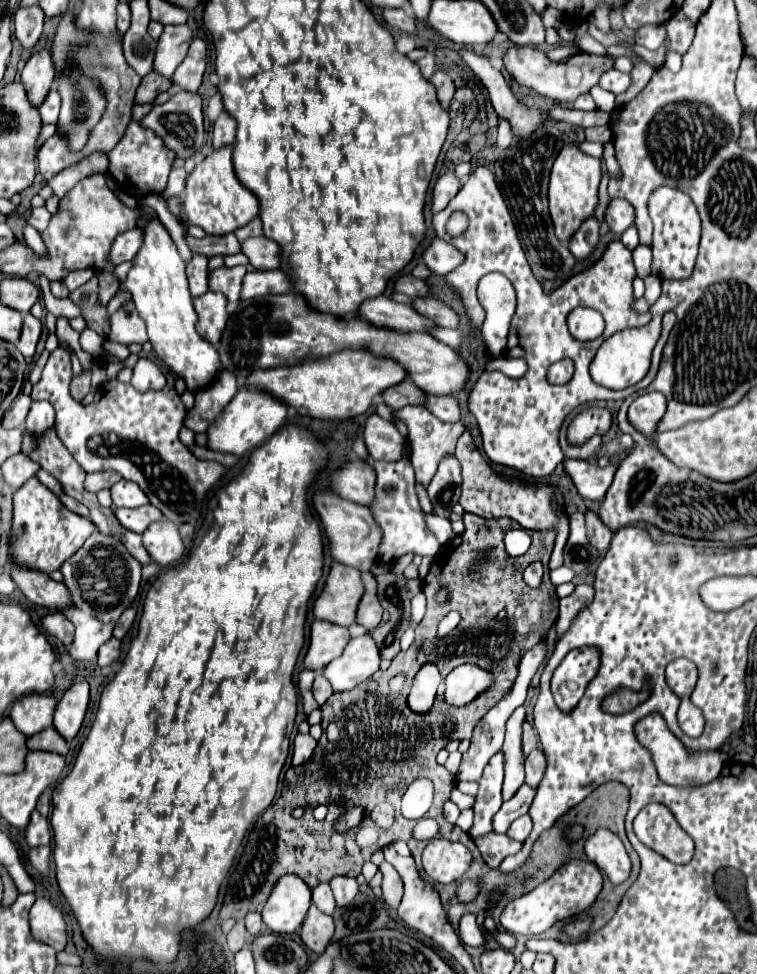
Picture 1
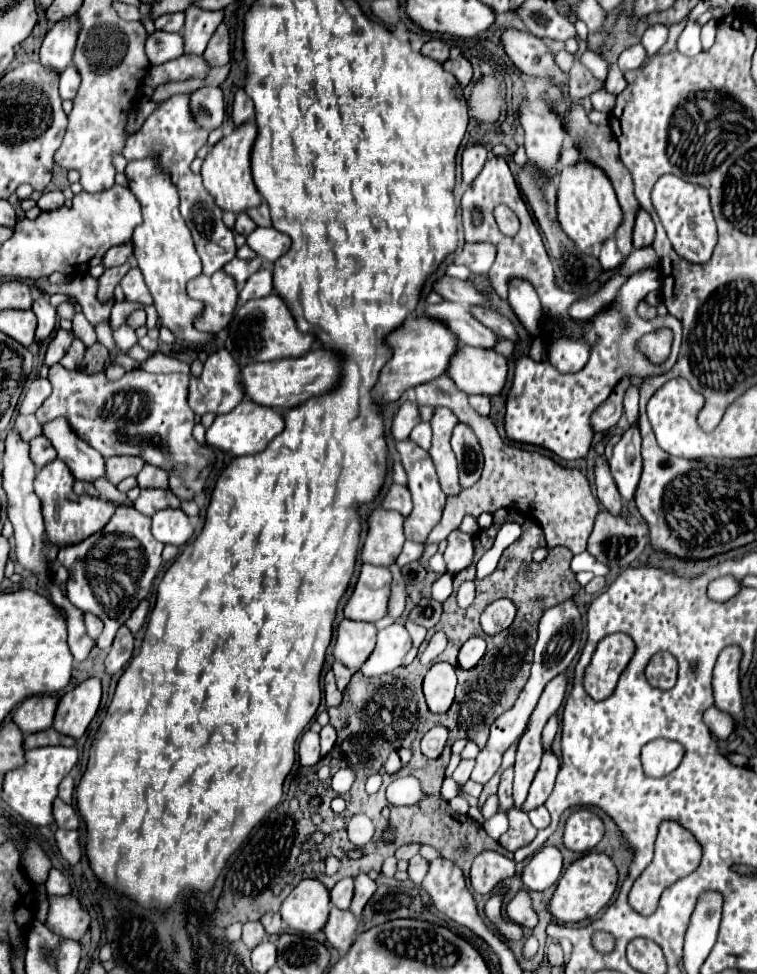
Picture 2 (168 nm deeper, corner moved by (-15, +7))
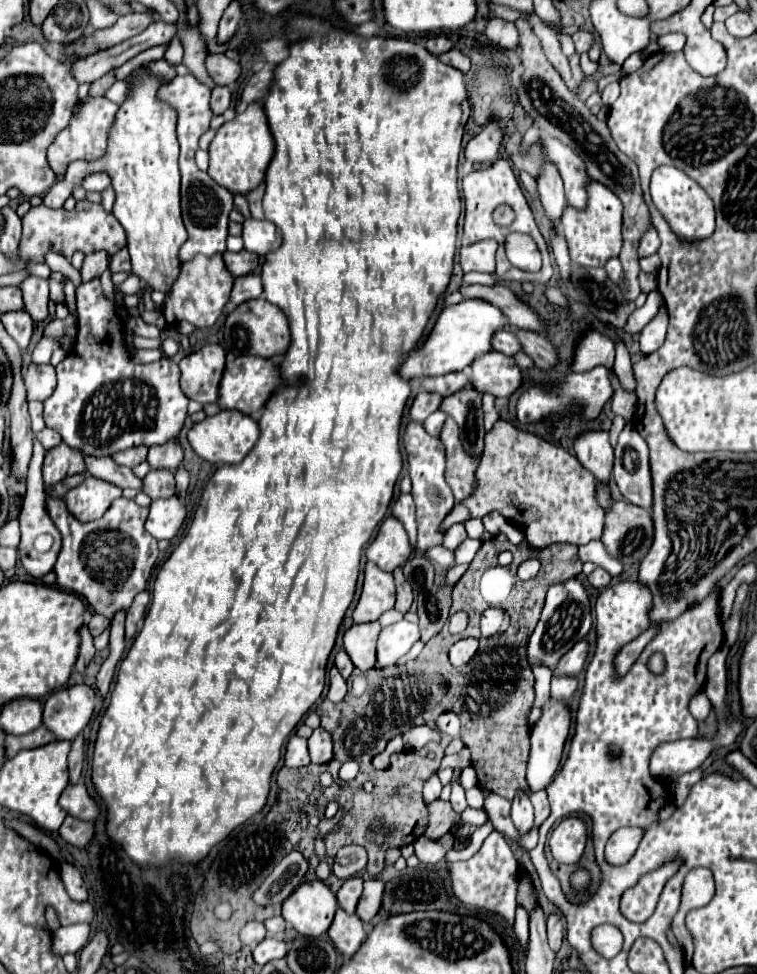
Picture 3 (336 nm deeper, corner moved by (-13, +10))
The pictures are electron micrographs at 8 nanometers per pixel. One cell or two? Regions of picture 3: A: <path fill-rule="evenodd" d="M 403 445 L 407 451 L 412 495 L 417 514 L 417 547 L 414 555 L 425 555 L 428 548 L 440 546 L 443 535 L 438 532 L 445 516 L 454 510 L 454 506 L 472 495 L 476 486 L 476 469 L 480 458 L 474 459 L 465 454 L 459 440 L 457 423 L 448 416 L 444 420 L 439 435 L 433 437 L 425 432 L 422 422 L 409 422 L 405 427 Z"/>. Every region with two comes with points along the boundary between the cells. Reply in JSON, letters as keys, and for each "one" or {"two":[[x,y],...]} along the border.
{"A":{"two":[[438,435],[444,450],[444,481],[457,504]]}}

